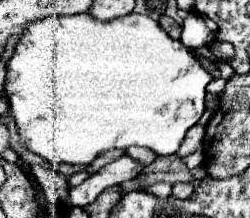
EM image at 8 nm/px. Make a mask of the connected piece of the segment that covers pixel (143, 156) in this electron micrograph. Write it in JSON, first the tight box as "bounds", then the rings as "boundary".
{"bounds":[125,146,155,166],"boundary":[[[129,146],[129,148],[125,150],[125,154],[131,156],[131,158],[135,158],[137,162],[143,162],[145,166],[147,166],[147,164],[153,164],[153,160],[155,160],[155,154],[151,154],[151,150],[147,150],[147,148]]]}

